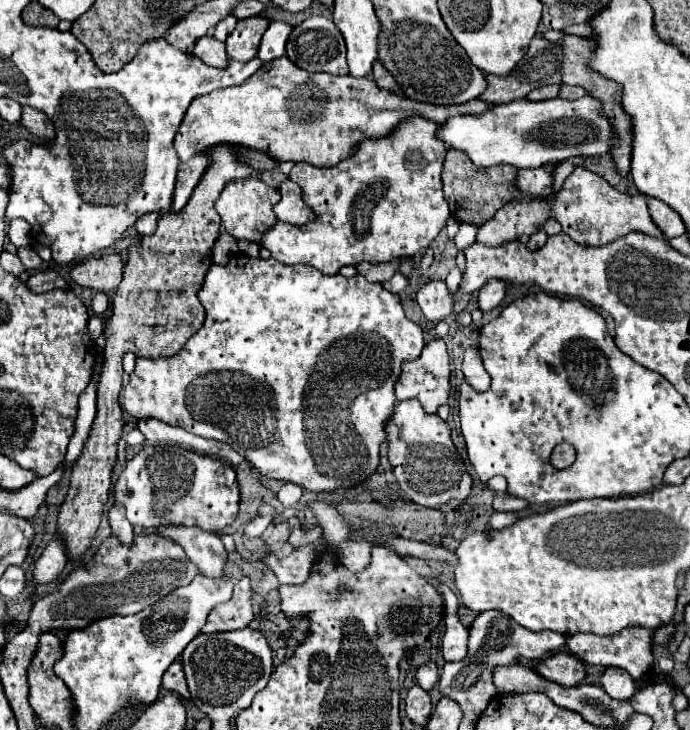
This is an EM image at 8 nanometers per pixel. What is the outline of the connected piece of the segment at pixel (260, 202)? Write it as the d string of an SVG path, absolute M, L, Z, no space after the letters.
M252 176L248 180L228 182L220 198L216 200L216 212L220 214L226 232L232 234L236 240L248 240L260 244L266 230L270 230L270 226L274 226L274 222L278 220L274 214L274 206L278 202L280 202L278 190L266 186L258 176Z

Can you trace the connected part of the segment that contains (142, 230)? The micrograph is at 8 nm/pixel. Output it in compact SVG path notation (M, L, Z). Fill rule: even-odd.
M150 212L150 214L144 214L144 216L142 216L142 218L138 218L138 222L134 224L136 232L138 232L140 236L150 236L150 234L154 234L158 218L160 218L160 212Z

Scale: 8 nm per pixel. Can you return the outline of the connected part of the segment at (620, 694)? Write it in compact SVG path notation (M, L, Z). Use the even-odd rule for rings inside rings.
M608 668L602 674L600 684L606 690L606 694L616 700L630 700L630 696L636 694L636 684L634 684L632 676L620 668Z

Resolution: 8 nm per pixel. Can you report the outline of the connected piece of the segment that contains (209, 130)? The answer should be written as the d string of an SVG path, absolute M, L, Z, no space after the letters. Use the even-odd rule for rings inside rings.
M282 56L274 62L266 62L262 70L258 70L258 74L246 82L246 86L230 86L194 98L174 138L174 146L182 162L200 154L208 146L228 142L262 150L276 162L292 160L310 162L314 166L336 166L338 162L350 158L350 154L354 154L362 142L392 134L398 122L406 122L406 118L422 116L438 126L444 126L454 112L480 116L488 108L492 106L480 98L458 108L400 98L394 92L378 88L372 78L310 74ZM300 90L304 94L318 94L312 98L312 102L298 102Z

